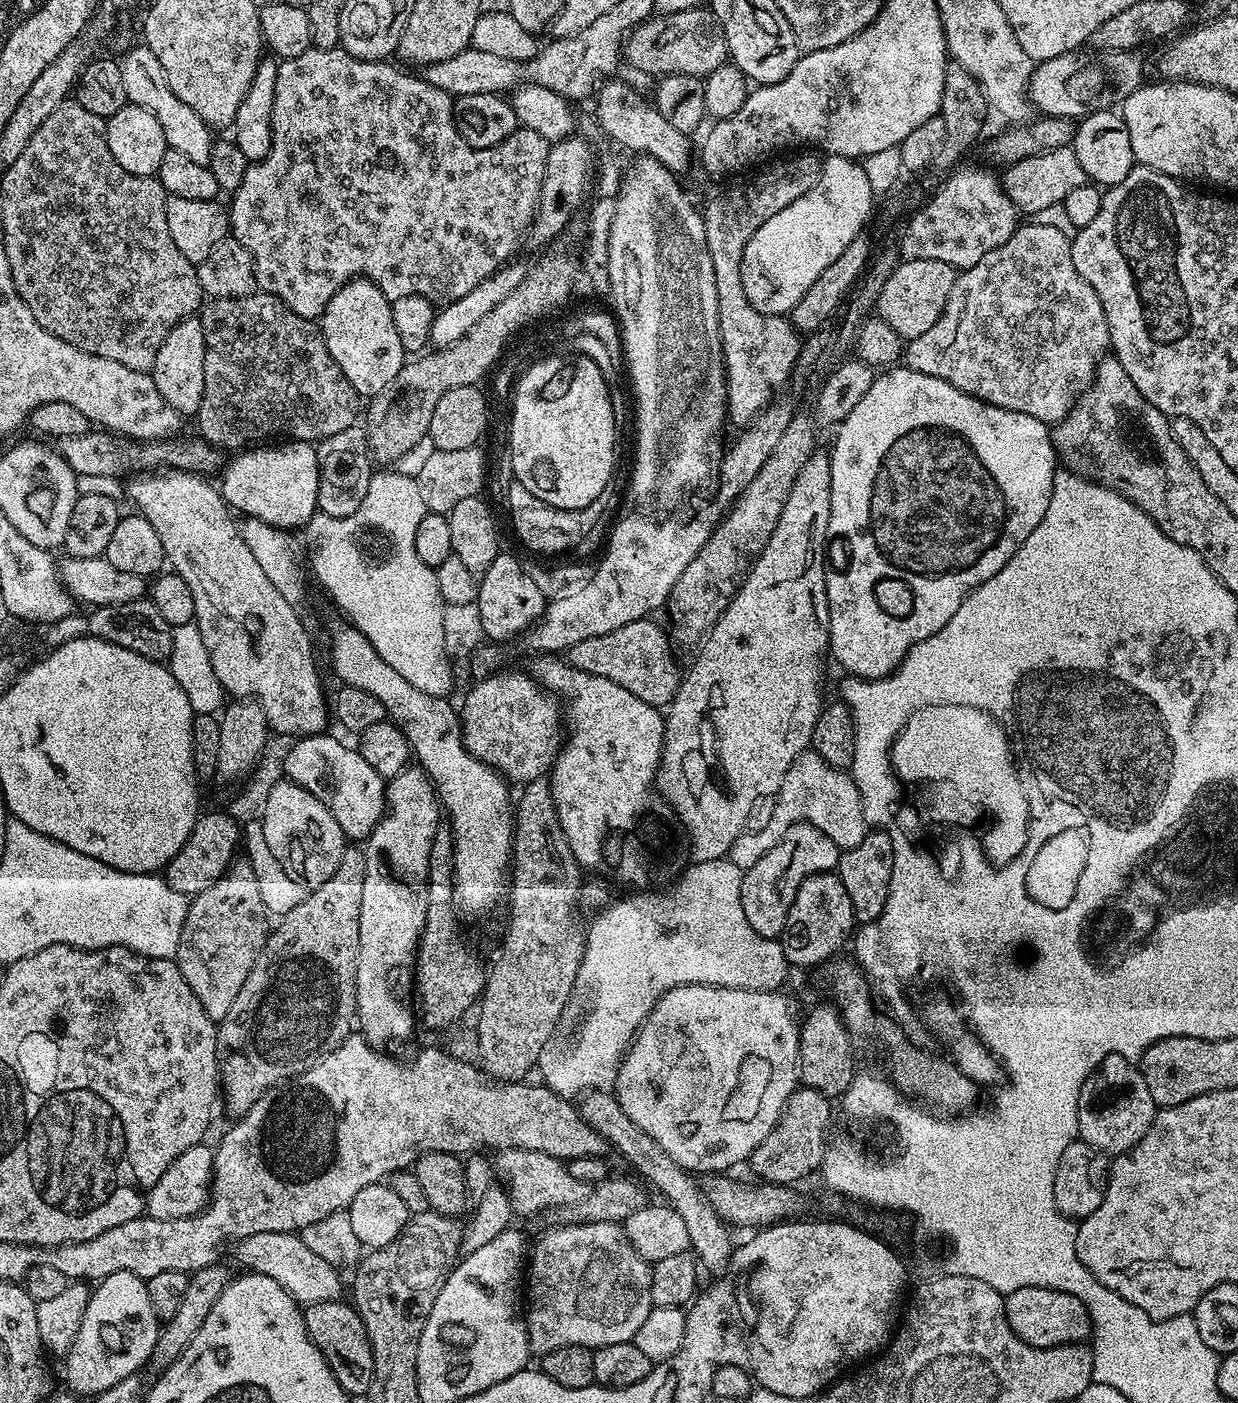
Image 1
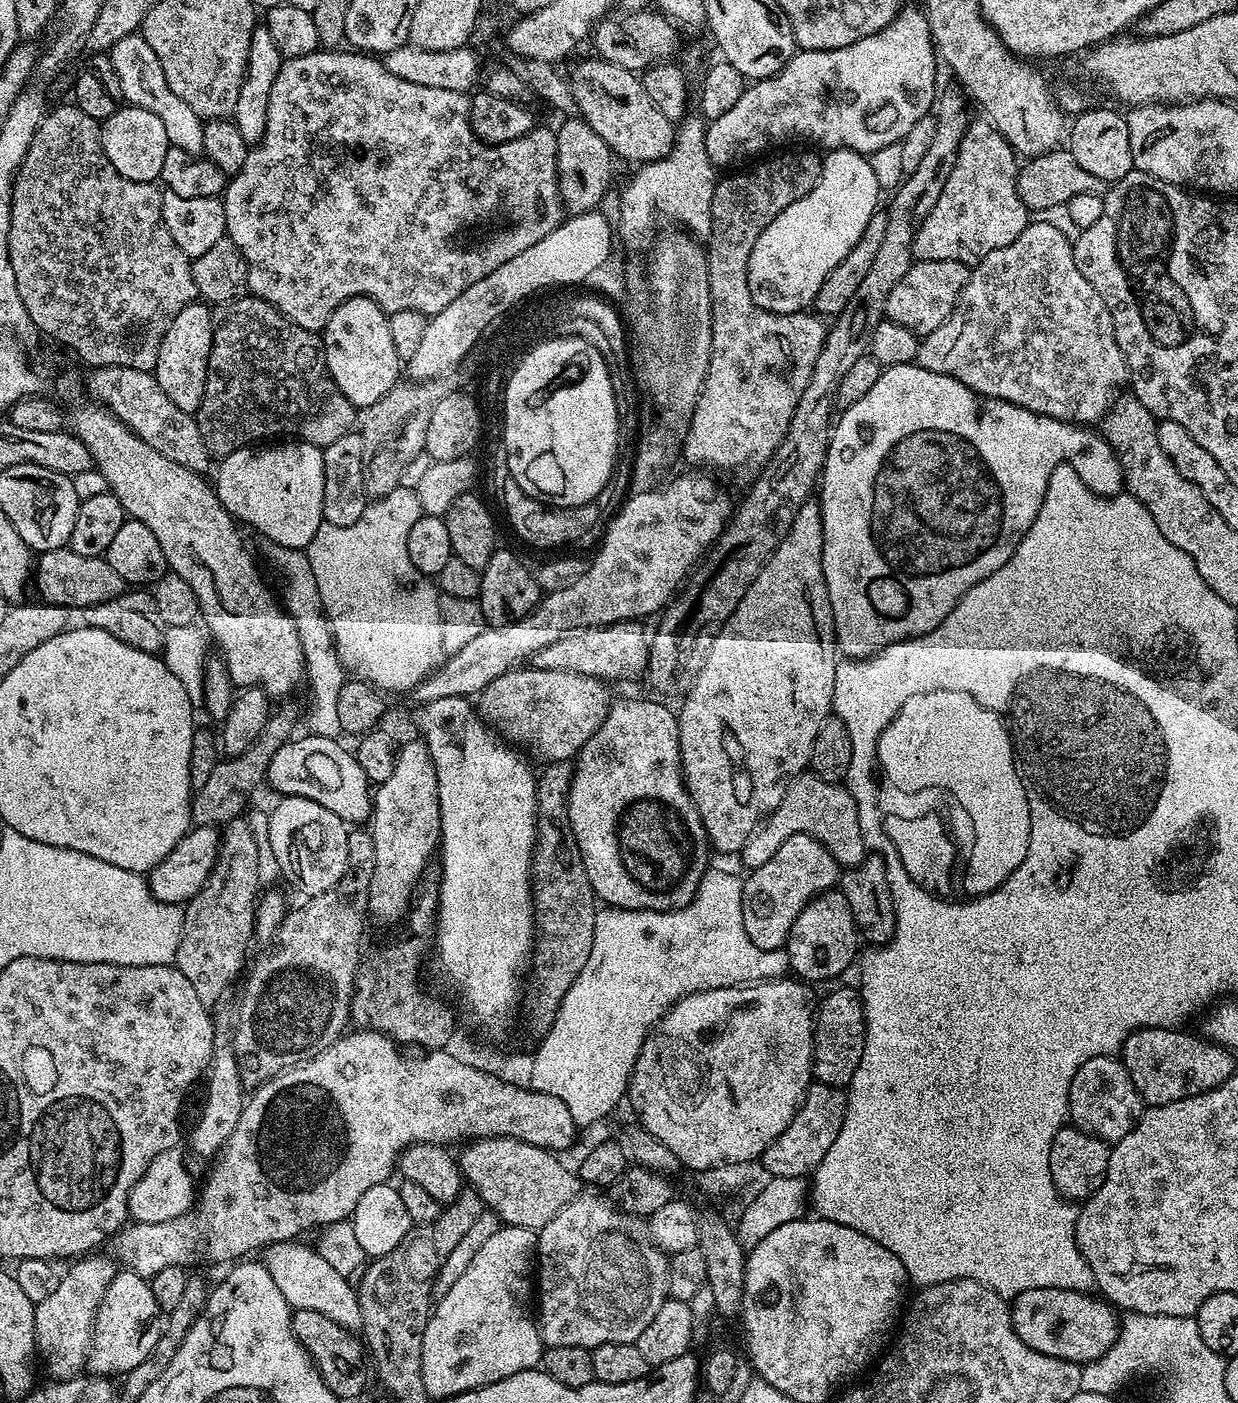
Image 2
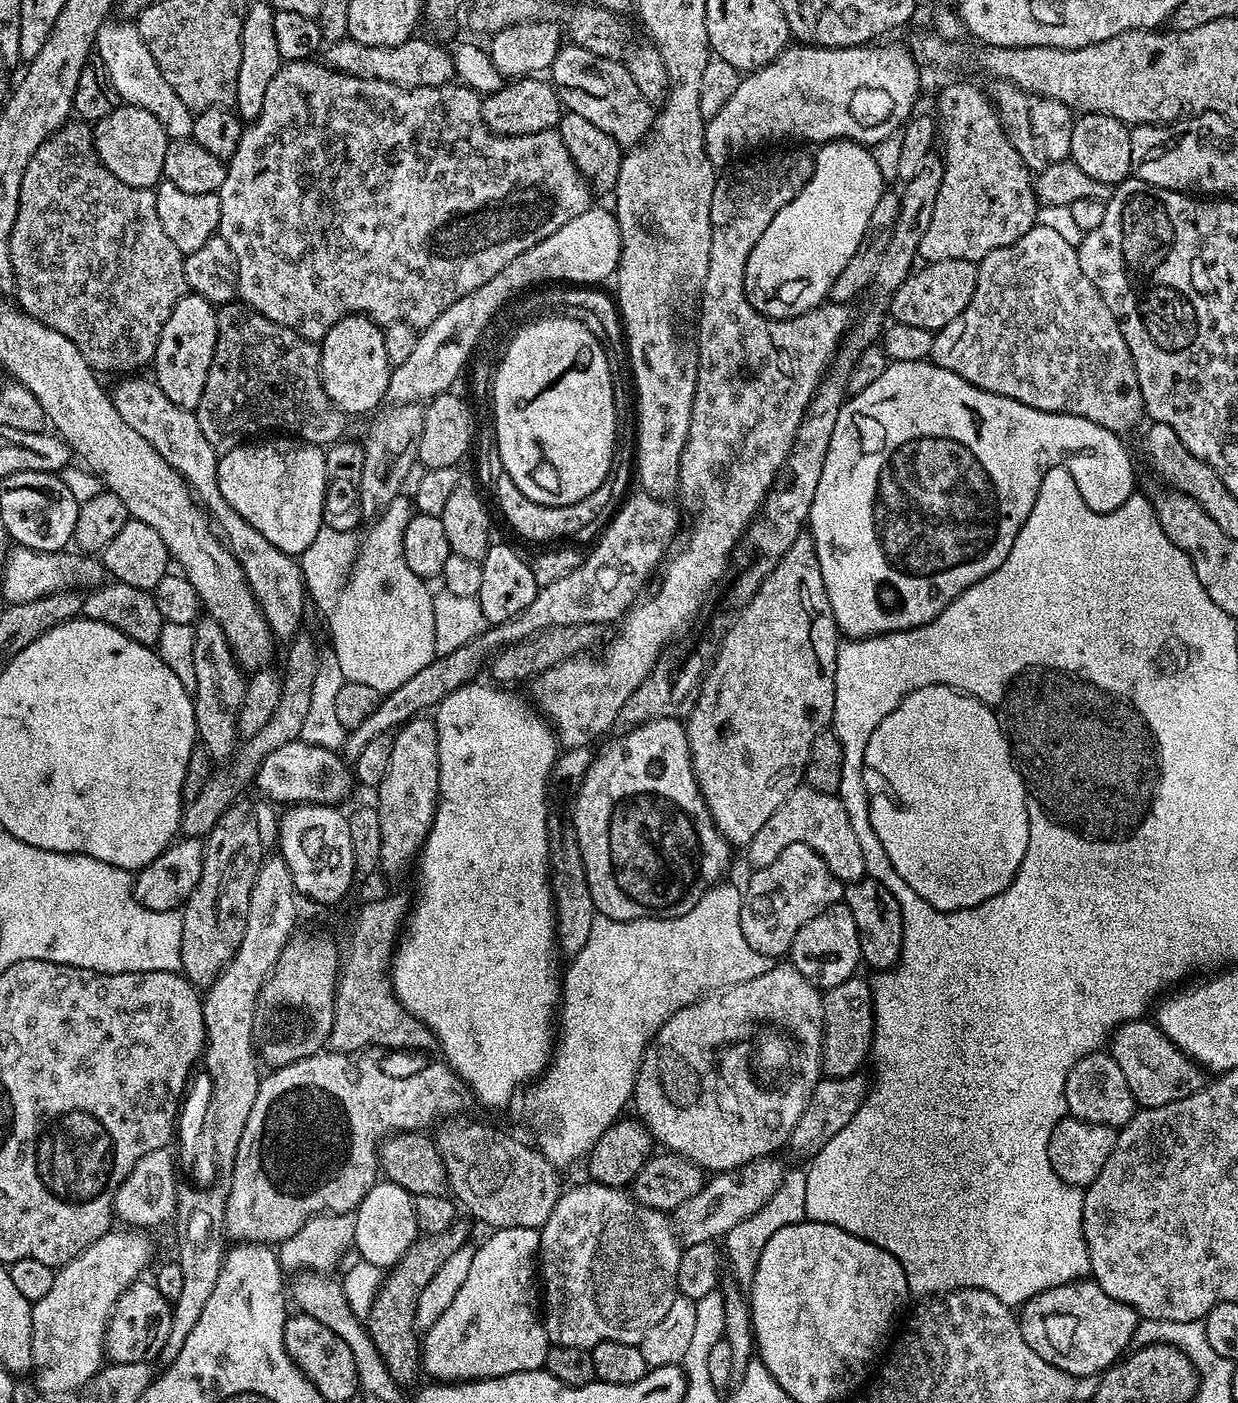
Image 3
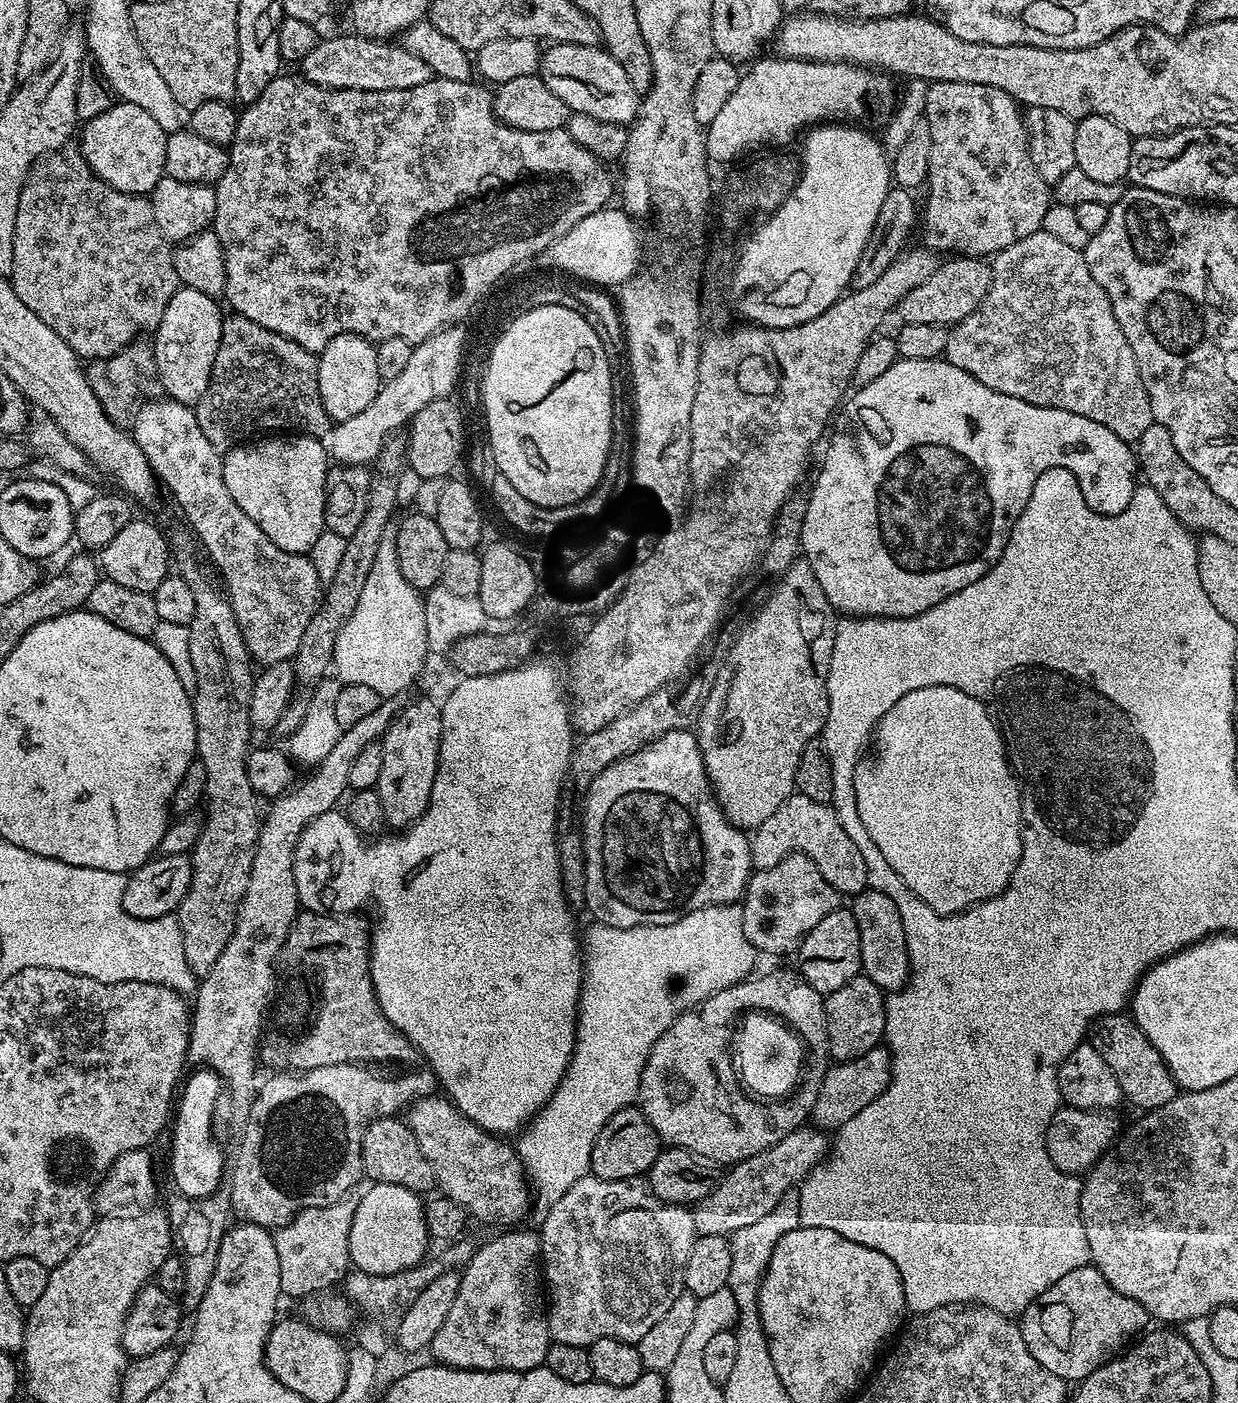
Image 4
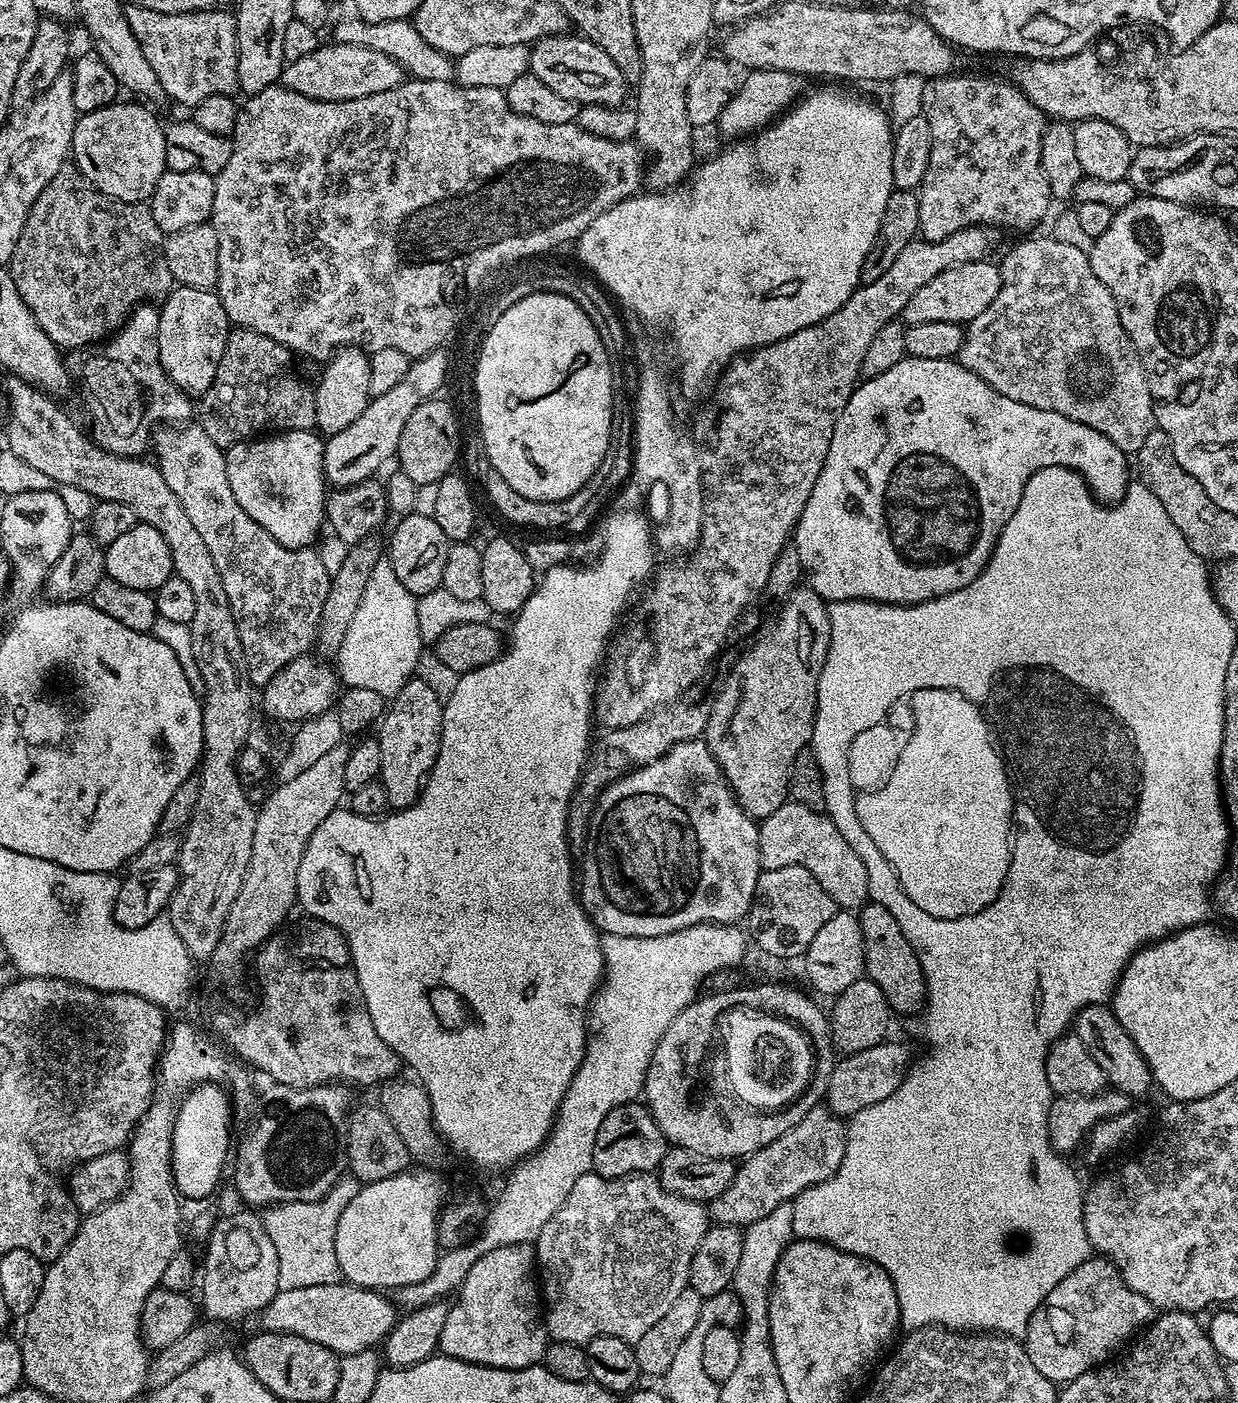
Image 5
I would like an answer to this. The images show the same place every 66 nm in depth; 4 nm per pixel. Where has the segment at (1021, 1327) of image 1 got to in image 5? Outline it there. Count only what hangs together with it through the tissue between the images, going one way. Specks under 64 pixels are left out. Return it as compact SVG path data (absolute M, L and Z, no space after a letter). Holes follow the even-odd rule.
M1092 1254L1082 1262L1082 1266L1070 1270L1070 1274L1066 1274L1066 1278L1062 1278L1062 1282L1058 1282L1058 1286L1050 1290L1050 1294L1046 1294L1046 1298L1030 1318L1022 1343L1030 1354L1030 1362L1034 1362L1034 1370L1046 1374L1046 1378L1054 1382L1067 1382L1086 1374L1091 1368L1109 1363L1113 1359L1112 1352L1119 1353L1137 1333L1147 1329L1157 1315L1157 1308L1149 1300L1126 1286L1112 1260L1107 1256Z

